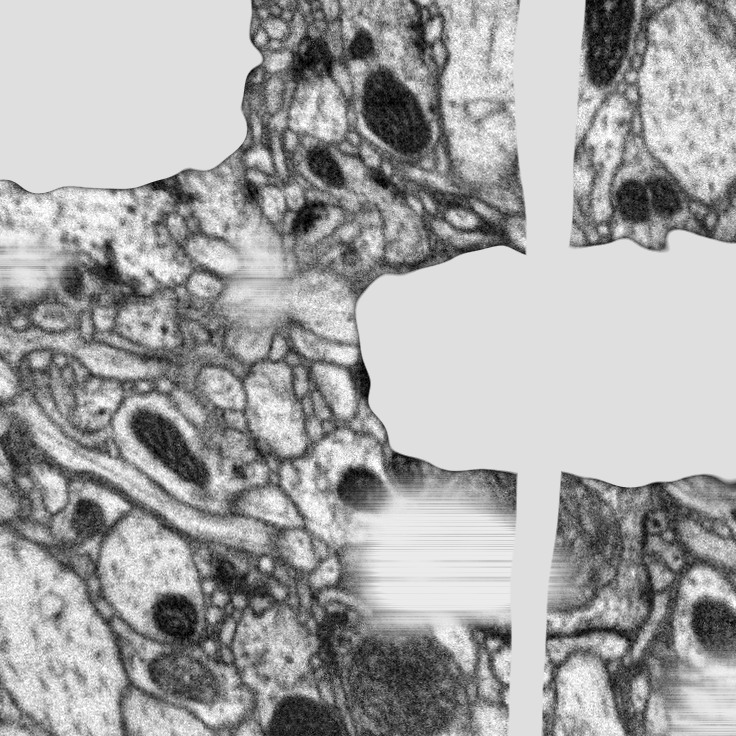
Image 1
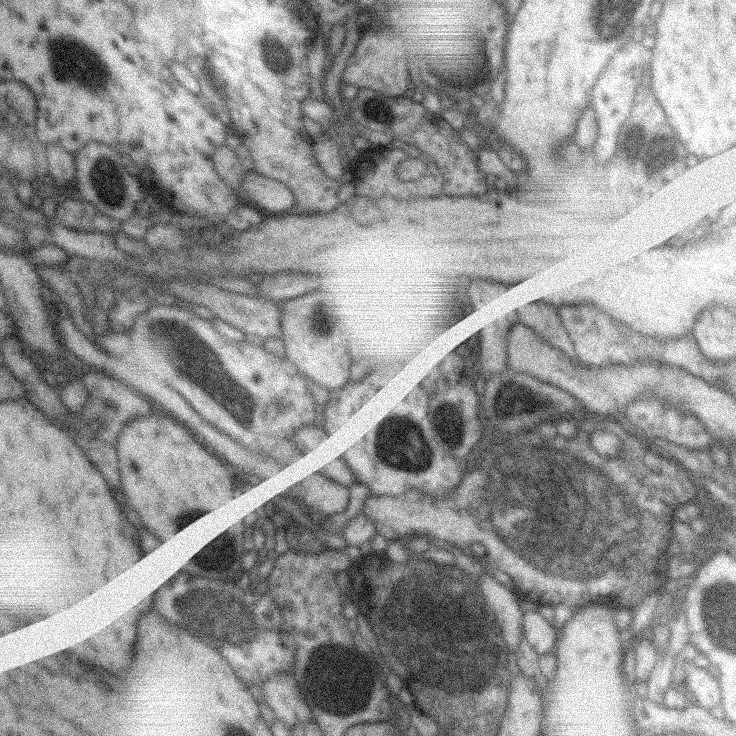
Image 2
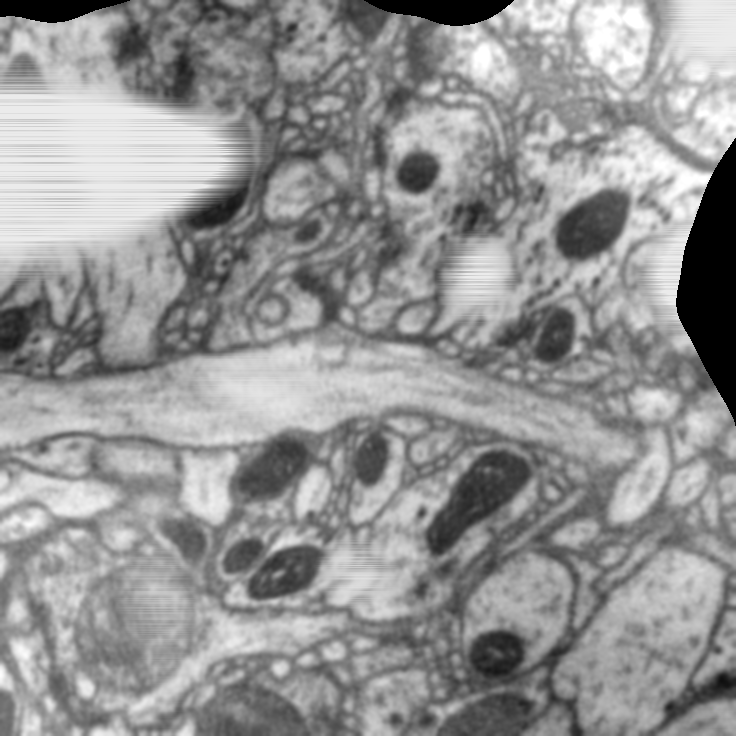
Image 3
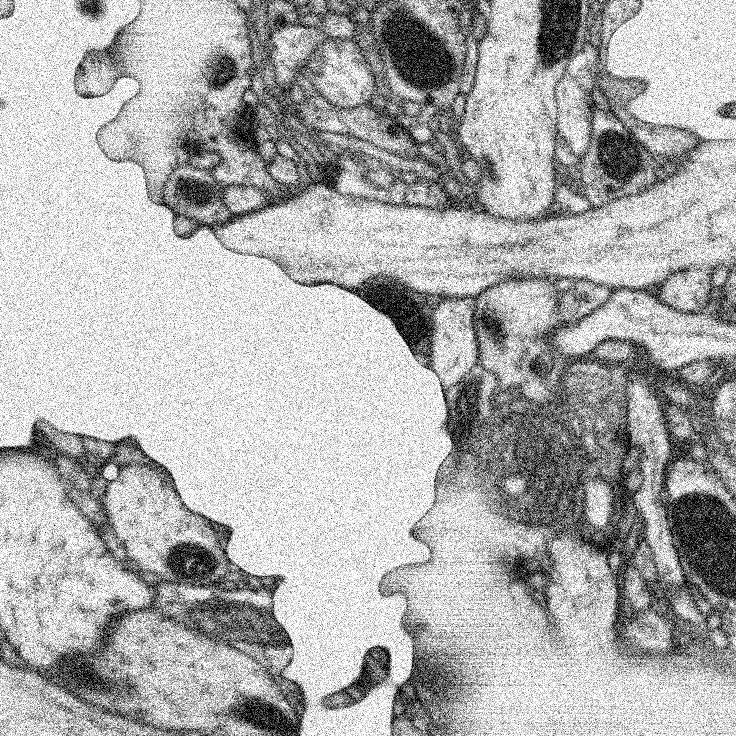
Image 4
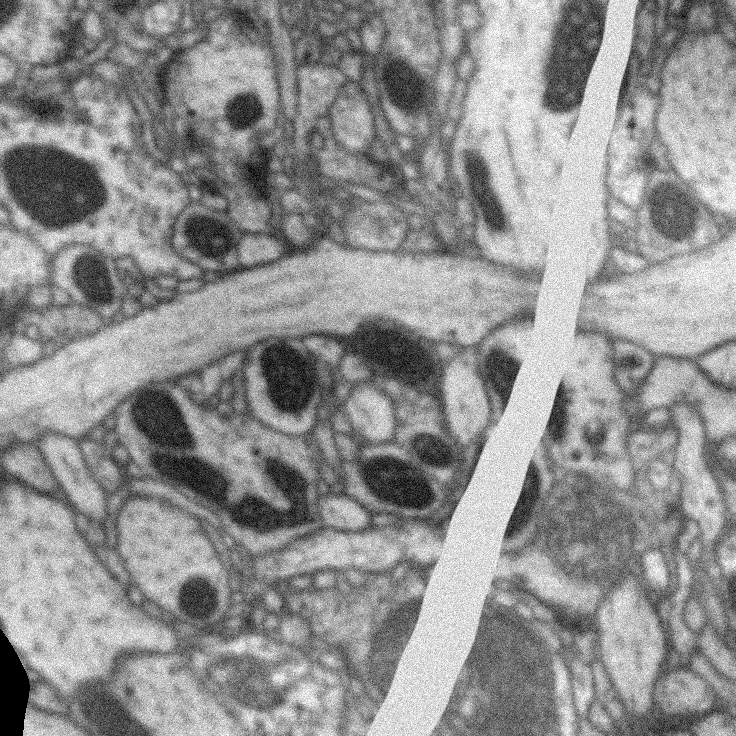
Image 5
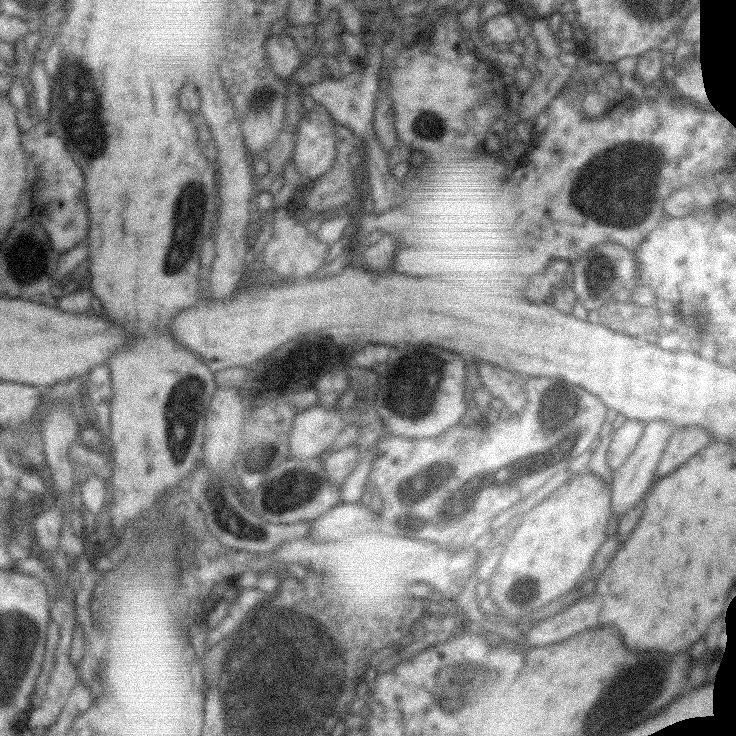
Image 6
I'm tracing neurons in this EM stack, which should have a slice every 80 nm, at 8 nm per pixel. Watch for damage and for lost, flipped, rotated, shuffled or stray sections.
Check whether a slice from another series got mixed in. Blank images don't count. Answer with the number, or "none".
none

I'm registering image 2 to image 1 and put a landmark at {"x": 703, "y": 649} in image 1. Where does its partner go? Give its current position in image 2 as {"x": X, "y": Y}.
{"x": 714, "y": 636}

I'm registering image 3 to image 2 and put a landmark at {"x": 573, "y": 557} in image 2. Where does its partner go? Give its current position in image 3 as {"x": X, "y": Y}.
{"x": 129, "y": 675}

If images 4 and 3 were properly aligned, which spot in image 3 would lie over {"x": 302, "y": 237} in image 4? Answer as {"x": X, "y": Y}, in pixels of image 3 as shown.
{"x": 358, "y": 373}

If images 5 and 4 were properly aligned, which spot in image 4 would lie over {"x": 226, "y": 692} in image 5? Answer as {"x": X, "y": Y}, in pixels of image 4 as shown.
{"x": 228, "y": 633}

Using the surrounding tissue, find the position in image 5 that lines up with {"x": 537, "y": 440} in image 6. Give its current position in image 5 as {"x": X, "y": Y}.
{"x": 181, "y": 444}

